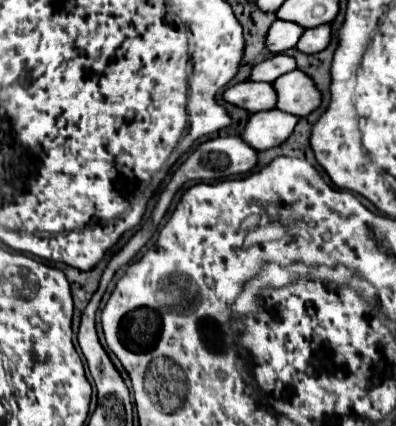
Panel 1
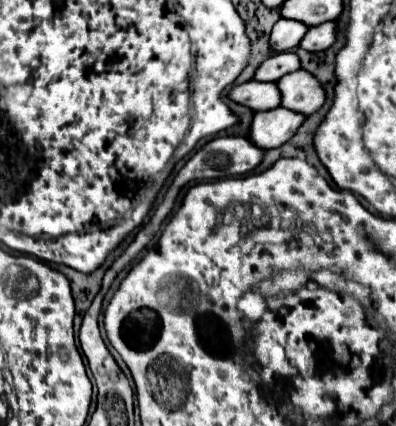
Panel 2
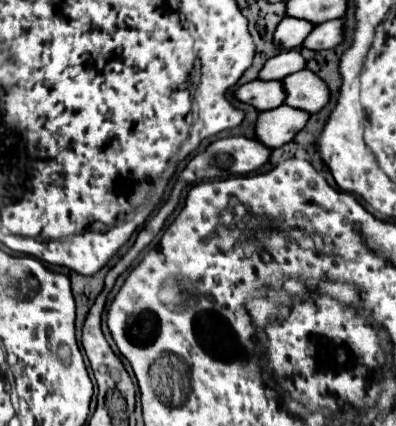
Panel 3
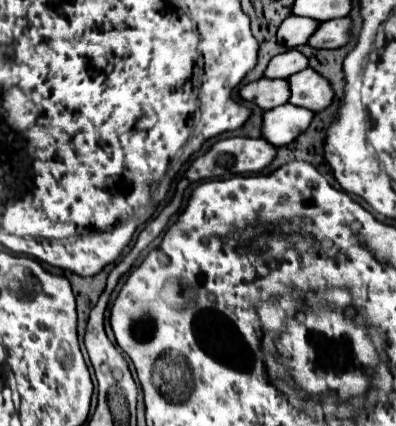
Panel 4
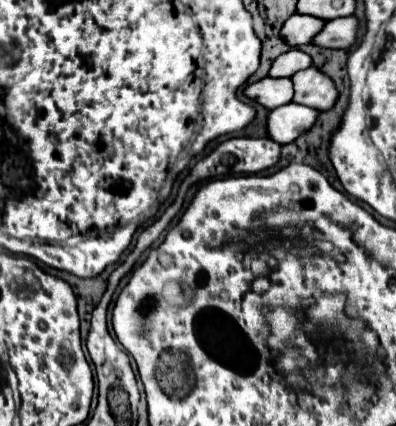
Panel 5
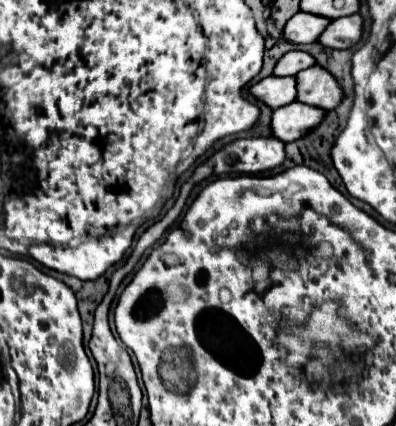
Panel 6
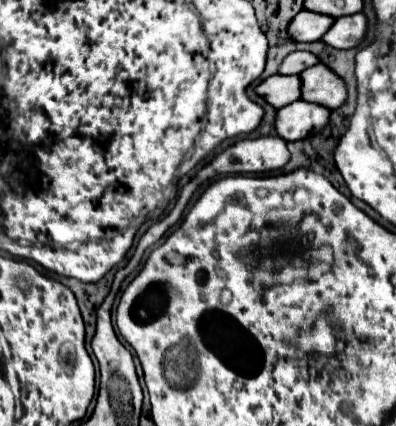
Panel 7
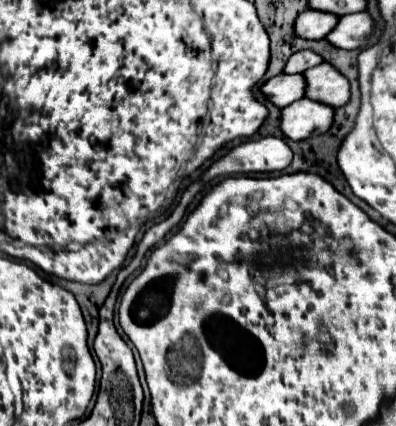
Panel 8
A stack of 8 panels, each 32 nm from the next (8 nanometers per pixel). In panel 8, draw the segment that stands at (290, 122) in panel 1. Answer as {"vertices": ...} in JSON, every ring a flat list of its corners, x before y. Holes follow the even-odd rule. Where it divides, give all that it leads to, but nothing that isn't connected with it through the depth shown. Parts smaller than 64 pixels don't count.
{"vertices":[[302,98,282,108,280,130,290,140,306,140,310,136,324,134,332,126,332,118,334,108]]}

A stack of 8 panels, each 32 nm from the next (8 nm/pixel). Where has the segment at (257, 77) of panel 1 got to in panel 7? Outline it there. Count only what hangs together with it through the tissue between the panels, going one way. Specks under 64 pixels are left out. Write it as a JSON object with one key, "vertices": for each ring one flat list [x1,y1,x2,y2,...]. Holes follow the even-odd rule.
{"vertices":[[290,52,280,68,278,68,278,74,284,74,284,76,290,76,290,74,300,74,302,70,318,64,320,60,316,60,316,56,312,56,310,52]]}

